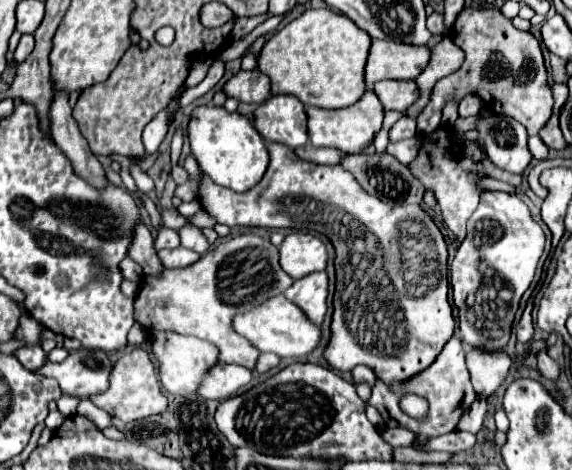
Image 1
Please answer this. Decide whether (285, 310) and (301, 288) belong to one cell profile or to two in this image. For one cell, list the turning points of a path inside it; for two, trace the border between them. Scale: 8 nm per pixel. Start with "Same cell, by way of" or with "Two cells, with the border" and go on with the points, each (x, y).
Two cells, with the border (284, 294), (286, 299), (298, 305), (314, 323), (321, 325)

